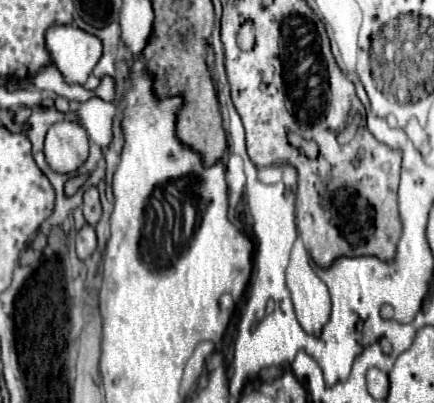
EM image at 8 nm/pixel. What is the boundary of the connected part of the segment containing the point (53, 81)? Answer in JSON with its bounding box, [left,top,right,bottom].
[32,65,90,101]

